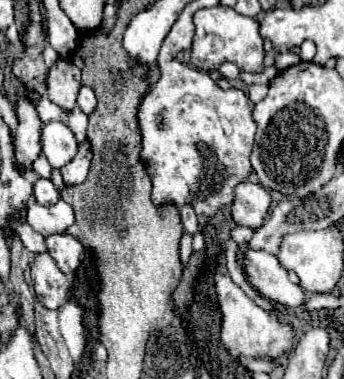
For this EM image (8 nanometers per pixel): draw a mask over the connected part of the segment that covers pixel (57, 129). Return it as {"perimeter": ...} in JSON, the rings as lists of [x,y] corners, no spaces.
{"perimeter":[[[47,122],[43,126],[41,142],[43,142],[43,154],[49,160],[51,168],[61,170],[77,154],[77,140],[73,132],[61,122]]]}

